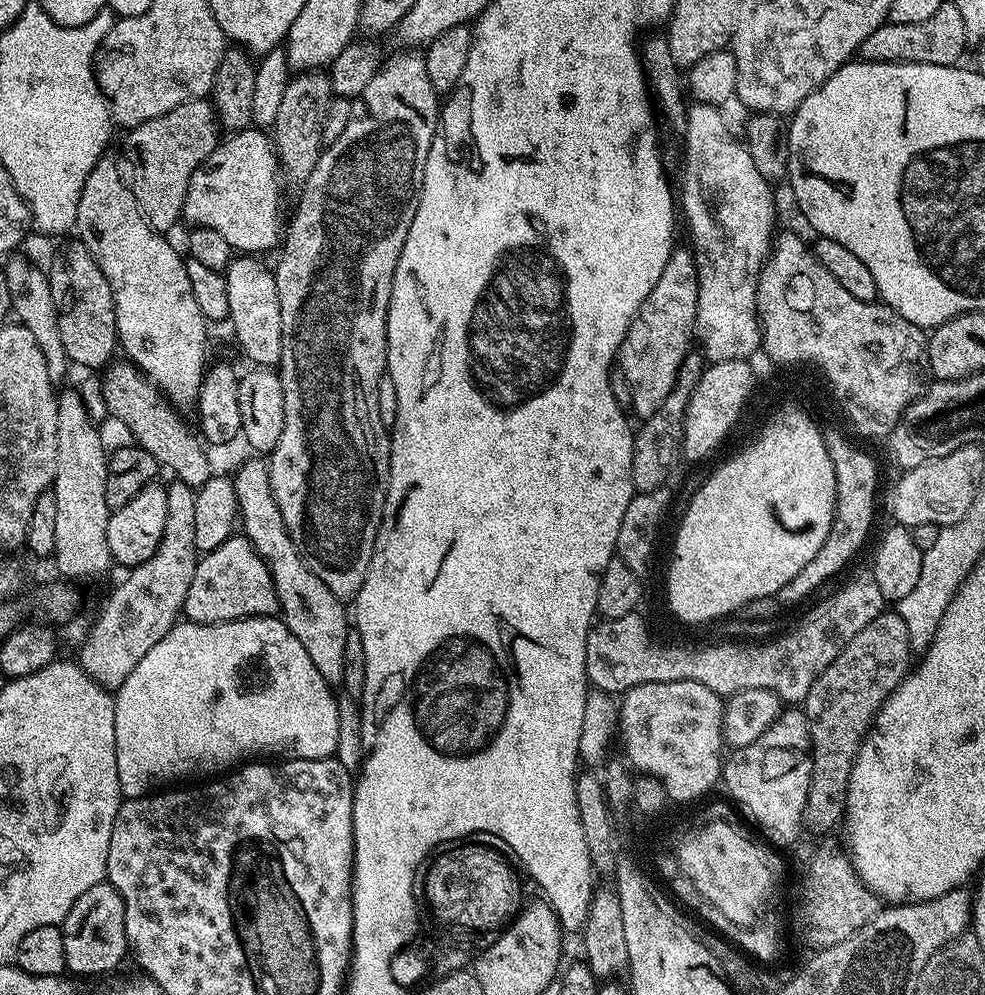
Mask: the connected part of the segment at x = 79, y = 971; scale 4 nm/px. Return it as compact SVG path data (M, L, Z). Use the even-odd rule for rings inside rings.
M107 882L90 886L66 914L62 925L62 946L66 946L66 969L73 977L100 976L112 972L130 949L126 938L126 910L118 890ZM76 975L76 976L75 976Z

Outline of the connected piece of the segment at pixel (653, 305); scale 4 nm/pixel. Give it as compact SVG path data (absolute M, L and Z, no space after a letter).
M680 246L673 247L662 278L658 278L654 290L646 294L646 302L642 302L638 314L630 322L618 353L618 372L630 386L633 399L630 408L638 417L654 414L675 386L679 368L694 344L697 306L696 257L689 249L687 252Z

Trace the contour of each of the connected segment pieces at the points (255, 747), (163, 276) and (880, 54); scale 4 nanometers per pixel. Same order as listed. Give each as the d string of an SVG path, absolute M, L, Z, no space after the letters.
M248 616L245 620L225 620L222 624L177 622L166 634L166 638L162 638L162 642L150 646L146 658L142 658L142 662L134 666L130 678L126 678L126 682L122 682L122 686L114 692L114 742L121 797L136 800L139 796L147 796L169 786L180 786L185 782L195 781L192 780L195 776L216 778L253 758L326 760L335 757L338 746L338 696L332 692L335 692L333 685L328 684L326 678L322 678L322 674L318 674L318 666L314 666L314 661L310 654L306 654L302 642L298 642L298 638L290 634L283 619L276 616Z
M105 154L90 170L86 186L82 186L82 198L78 198L78 218L74 229L79 243L90 250L94 262L106 274L110 290L114 294L114 314L116 315L116 336L123 355L135 364L145 377L173 405L195 405L196 395L204 380L204 347L208 344L208 328L202 310L198 310L198 301L194 299L194 290L190 286L190 274L186 274L186 260L176 253L174 245L161 233L153 230L140 212L121 165Z
M945 2L938 6L934 18L926 18L926 22L906 22L894 24L885 22L862 42L858 56L861 60L886 62L887 64L929 64L930 66L955 65L956 60L966 49L968 35L962 22L962 14L958 14L955 2Z

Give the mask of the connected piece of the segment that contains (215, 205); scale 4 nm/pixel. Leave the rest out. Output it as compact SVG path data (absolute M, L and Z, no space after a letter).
M255 126L251 128L243 128L243 130L240 132L233 132L227 138L221 139L218 147L215 148L210 154L210 158L206 158L206 162L202 162L202 166L198 166L198 170L194 170L194 174L190 178L190 186L186 190L184 211L182 213L183 219L185 221L189 220L189 225L198 228L218 230L218 234L222 234L222 238L226 238L226 242L230 242L230 246L237 253L264 254L260 252L270 251L271 248L275 246L275 244L277 247L277 245L279 245L282 240L282 224L280 228L280 180L282 184L280 161L276 158L276 149L274 147L273 141L270 139L269 133Z

